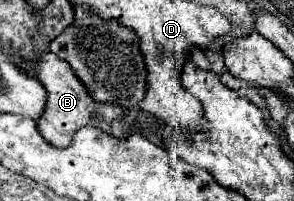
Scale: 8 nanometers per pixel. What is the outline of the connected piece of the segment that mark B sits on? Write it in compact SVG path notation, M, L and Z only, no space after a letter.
M43 52L39 54L39 64L37 64L37 78L43 82L45 90L47 90L47 108L43 112L43 116L39 118L39 132L41 136L57 146L57 148L65 148L71 144L73 134L83 128L83 126L93 126L93 128L101 128L103 132L109 132L109 136L117 136L119 140L125 140L125 136L131 136L133 132L139 132L139 128L135 124L125 124L125 108L121 108L119 104L101 104L95 102L89 96L89 90L83 86L83 82L75 76L75 72L69 68L69 64L61 58L57 58L53 52Z

